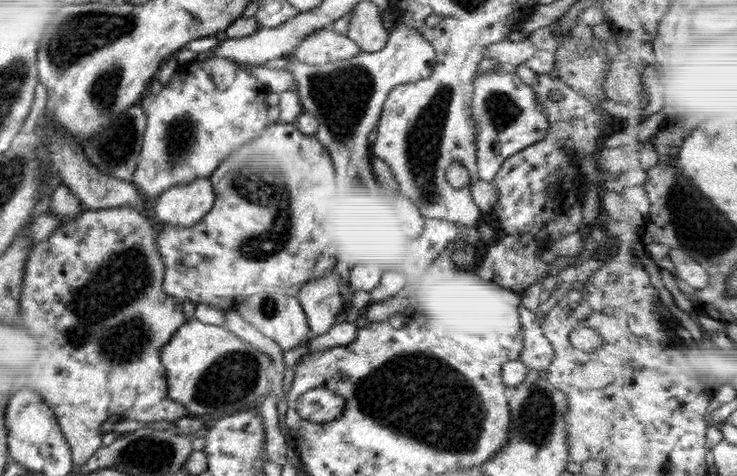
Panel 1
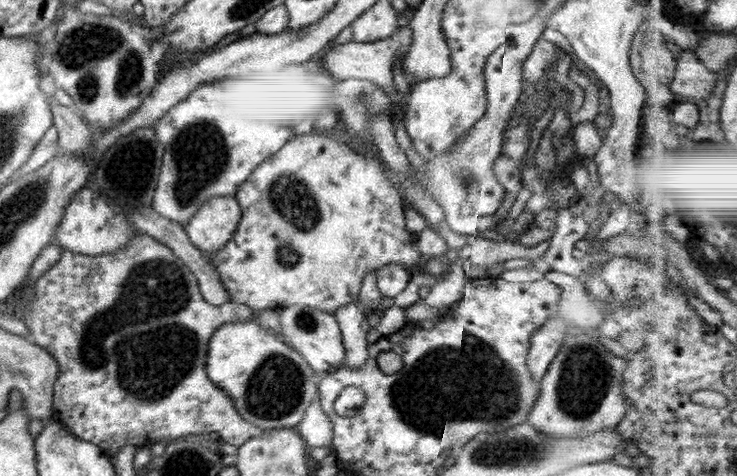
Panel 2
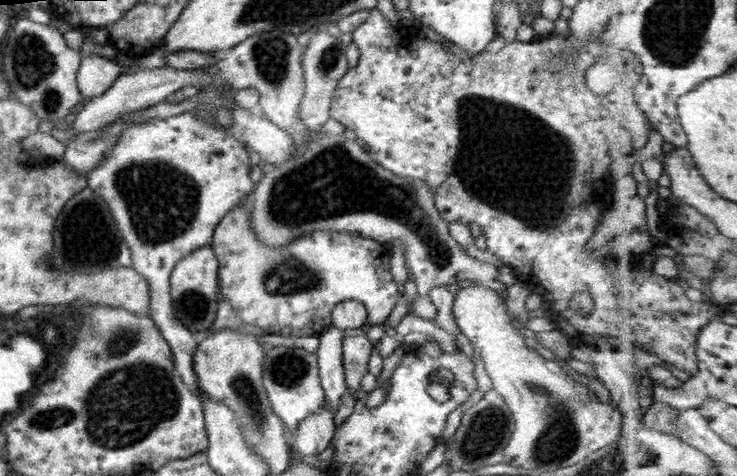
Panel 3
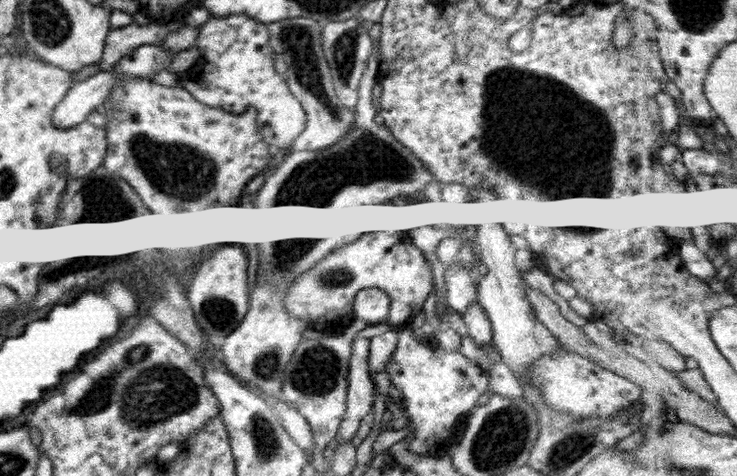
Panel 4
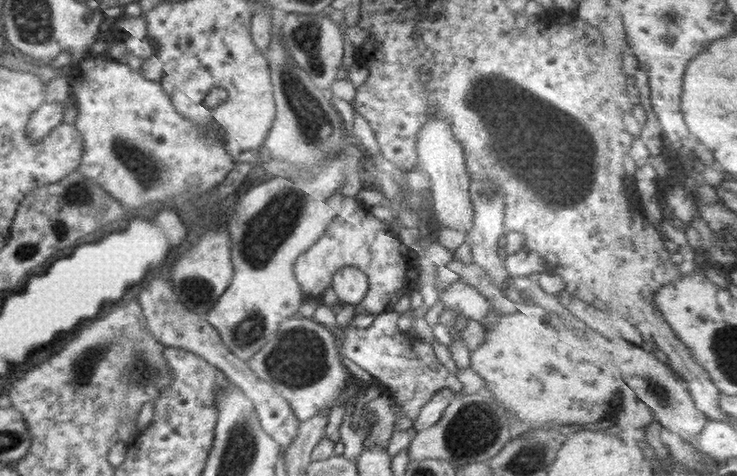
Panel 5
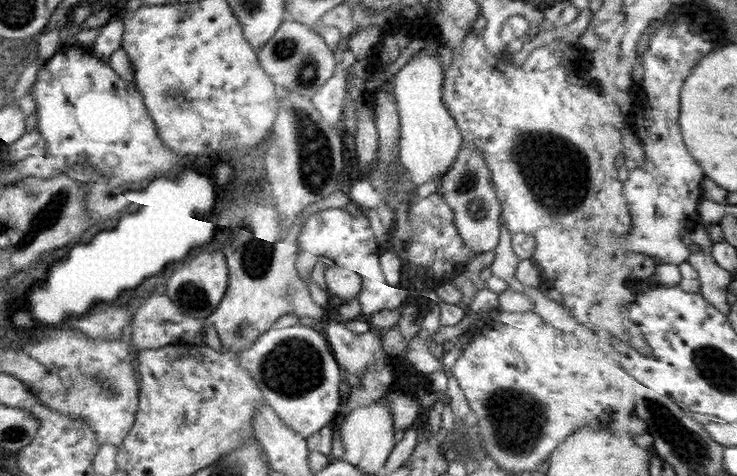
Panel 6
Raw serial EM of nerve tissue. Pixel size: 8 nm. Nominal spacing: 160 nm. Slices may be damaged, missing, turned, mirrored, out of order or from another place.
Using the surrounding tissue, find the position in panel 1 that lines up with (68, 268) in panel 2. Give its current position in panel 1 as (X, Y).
(39, 248)

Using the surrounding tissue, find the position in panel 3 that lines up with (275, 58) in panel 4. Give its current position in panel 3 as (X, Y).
(249, 78)

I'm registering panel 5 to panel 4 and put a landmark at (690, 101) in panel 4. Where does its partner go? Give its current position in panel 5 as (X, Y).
(662, 116)

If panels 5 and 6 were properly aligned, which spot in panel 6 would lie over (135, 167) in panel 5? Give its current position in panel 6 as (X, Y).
(114, 160)

